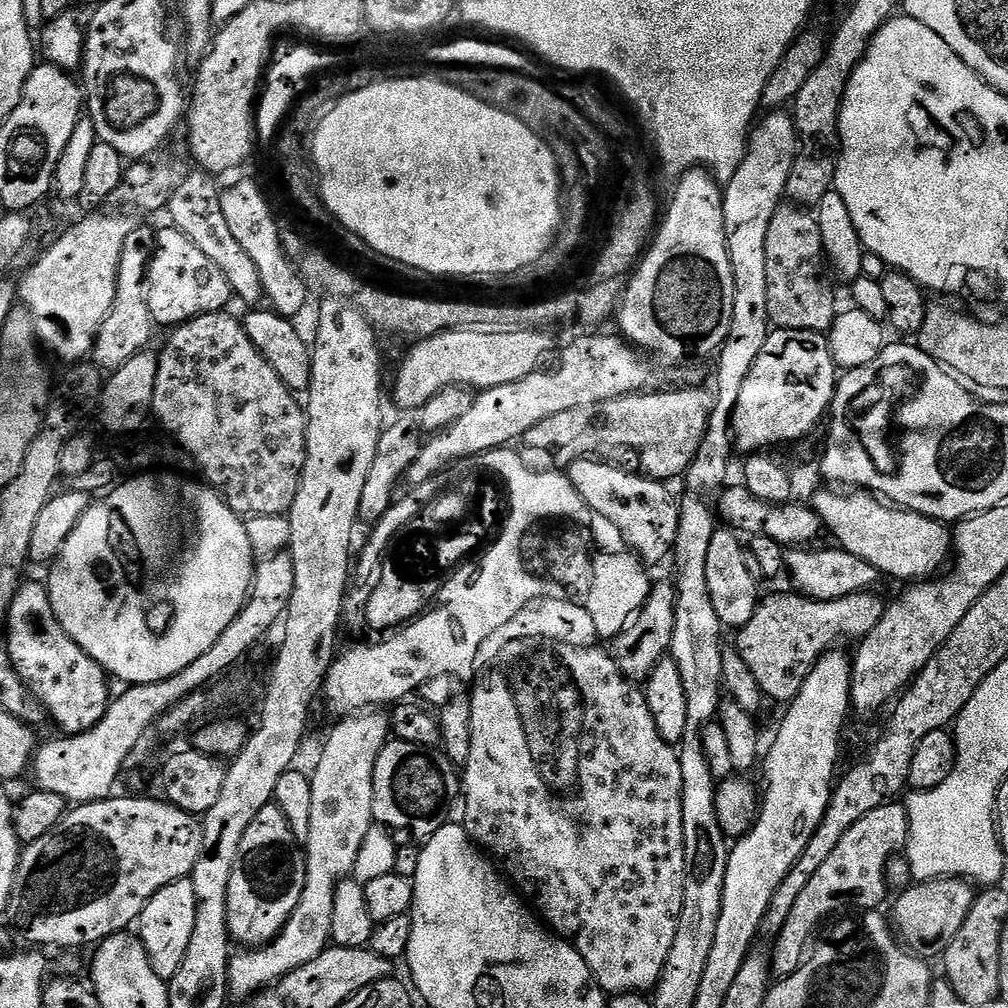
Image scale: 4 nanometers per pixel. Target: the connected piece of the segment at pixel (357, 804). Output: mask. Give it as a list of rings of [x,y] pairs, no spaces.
[[[356,714],[351,718],[343,719],[338,728],[334,729],[329,736],[328,741],[324,744],[324,753],[320,756],[320,761],[316,764],[316,773],[311,773],[310,779],[312,784],[313,802],[310,809],[310,834],[306,841],[306,867],[308,870],[308,881],[304,884],[304,893],[302,898],[298,902],[298,906],[292,911],[292,916],[288,919],[287,924],[280,931],[279,936],[272,941],[271,944],[263,945],[255,950],[241,951],[241,956],[233,955],[228,961],[228,990],[233,997],[236,996],[240,1000],[247,1001],[249,998],[255,997],[261,990],[267,990],[280,983],[284,977],[289,976],[291,972],[294,972],[306,966],[310,962],[314,962],[314,958],[318,958],[322,955],[326,948],[329,947],[332,938],[332,919],[334,918],[334,898],[336,897],[336,887],[340,885],[340,881],[351,877],[356,871],[356,863],[358,862],[358,856],[362,850],[364,839],[371,829],[374,827],[374,821],[372,818],[372,795],[374,794],[374,786],[372,785],[372,779],[374,778],[374,766],[376,765],[376,759],[378,754],[385,746],[386,741],[390,736],[390,720],[386,715],[376,716],[380,714]]]

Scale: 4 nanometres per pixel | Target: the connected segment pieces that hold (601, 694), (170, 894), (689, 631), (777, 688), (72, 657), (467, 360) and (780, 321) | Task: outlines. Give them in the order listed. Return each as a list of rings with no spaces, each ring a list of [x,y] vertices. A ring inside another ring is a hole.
[[[593,646],[563,650],[561,654],[552,657],[534,655],[524,667],[508,669],[505,673],[484,674],[475,681],[476,689],[470,692],[470,758],[462,772],[462,800],[464,796],[464,808],[468,813],[462,817],[462,823],[473,841],[499,865],[503,875],[510,878],[515,891],[539,913],[543,923],[561,940],[573,944],[578,954],[582,954],[596,983],[605,993],[648,994],[648,991],[651,993],[659,985],[663,977],[674,940],[682,931],[680,919],[686,913],[684,899],[688,882],[688,859],[682,828],[684,779],[677,749],[667,744],[662,734],[658,734],[658,726],[654,726],[647,695],[641,689],[639,692],[636,689],[639,687],[621,674],[620,665],[611,655],[599,652],[598,648]]]
[[[191,879],[175,880],[158,890],[148,899],[148,904],[140,911],[138,935],[154,966],[154,974],[170,982],[182,970],[186,952],[190,950],[190,938],[194,938],[194,924],[198,918],[198,894],[194,894]]]
[[[692,496],[692,500],[682,500],[680,529],[674,545],[674,556],[680,559],[680,584],[676,588],[676,621],[672,631],[670,658],[682,674],[688,723],[692,726],[707,726],[717,719],[724,683],[722,658],[726,645],[720,637],[722,625],[718,610],[714,610],[714,598],[710,598],[710,582],[706,578],[706,562],[710,550],[708,532],[718,532],[718,520],[708,520],[708,512],[712,508],[700,503],[696,496]]]
[[[871,591],[861,592],[854,596],[844,596],[841,600],[814,600],[803,595],[768,596],[757,603],[751,618],[739,629],[734,650],[742,654],[742,662],[750,666],[754,678],[758,678],[760,691],[769,701],[785,700],[791,702],[799,696],[806,678],[821,658],[837,647],[839,640],[860,642],[868,636],[874,626],[884,616],[885,601],[872,596]]]
[[[21,583],[13,604],[8,608],[6,631],[8,631],[6,651],[12,660],[12,665],[16,667],[16,673],[22,678],[24,685],[39,698],[40,703],[48,712],[51,723],[53,725],[56,723],[64,731],[61,733],[79,734],[88,732],[107,714],[110,703],[110,695],[108,696],[109,677],[104,669],[98,667],[76,645],[74,638],[70,638],[70,634],[66,634],[66,630],[62,630],[62,626],[52,609],[48,589],[43,583]]]
[[[523,330],[518,333],[501,335],[479,335],[464,332],[446,332],[421,340],[409,354],[400,368],[400,377],[396,380],[396,400],[404,408],[419,410],[432,400],[445,386],[463,386],[471,390],[487,390],[506,386],[510,382],[518,382],[531,376],[541,367],[544,355],[552,348],[552,340],[544,330]]]
[[[800,206],[776,209],[766,234],[768,315],[776,328],[827,333],[838,315],[833,273],[817,217]]]

